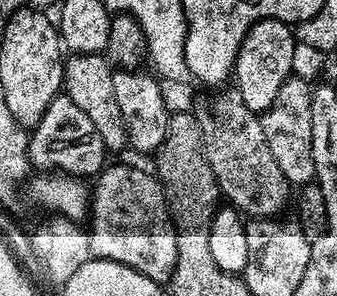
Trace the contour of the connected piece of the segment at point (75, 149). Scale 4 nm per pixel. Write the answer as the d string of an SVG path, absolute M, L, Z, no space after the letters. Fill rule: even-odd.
M58 93L49 102L47 113L32 128L28 136L28 161L41 173L60 173L78 177L96 177L106 166L107 152L103 145L103 137L95 130L95 124L71 101L71 97Z

